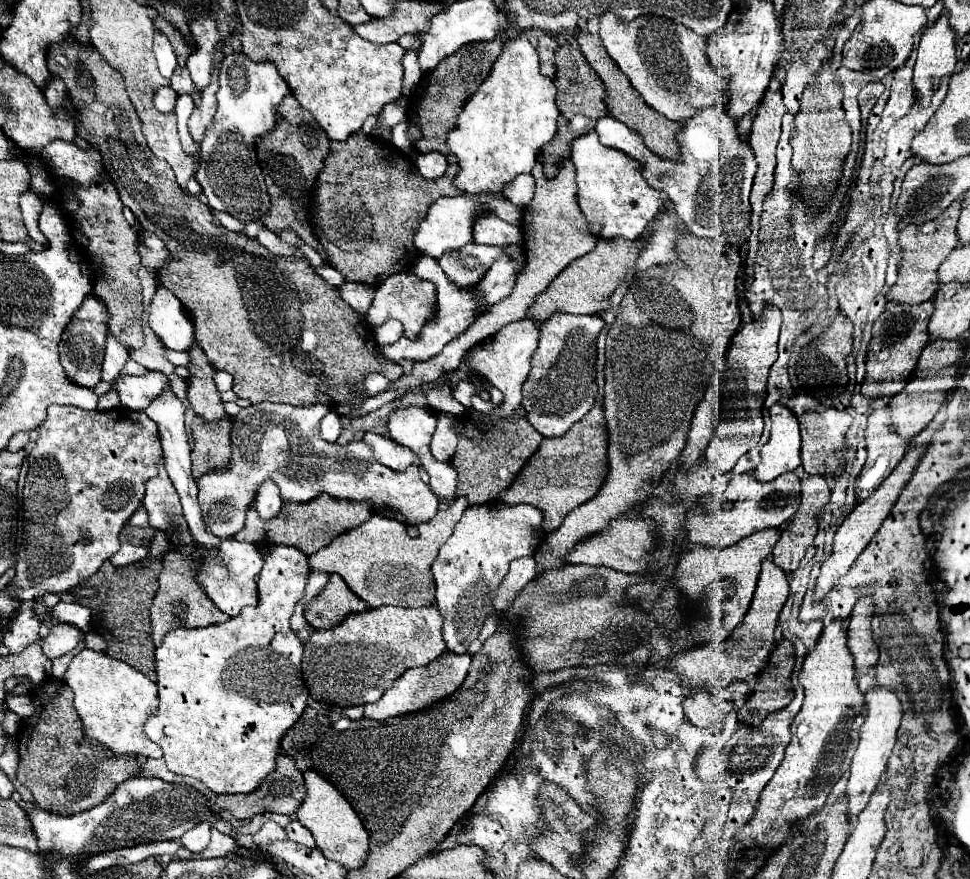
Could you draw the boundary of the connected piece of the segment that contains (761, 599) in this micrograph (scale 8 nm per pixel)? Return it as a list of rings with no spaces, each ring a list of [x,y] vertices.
[[[767,559],[763,563],[763,571],[757,581],[757,591],[755,591],[751,609],[747,611],[741,625],[735,627],[733,633],[725,641],[707,643],[707,645],[683,651],[683,653],[671,657],[665,667],[649,665],[647,669],[653,671],[661,679],[673,681],[681,687],[687,685],[693,691],[703,691],[707,685],[725,689],[727,685],[731,685],[735,681],[747,681],[749,677],[759,675],[765,669],[765,665],[769,661],[769,653],[775,647],[775,627],[777,627],[777,619],[779,619],[779,613],[781,613],[787,597],[789,597],[787,575],[771,559]]]

